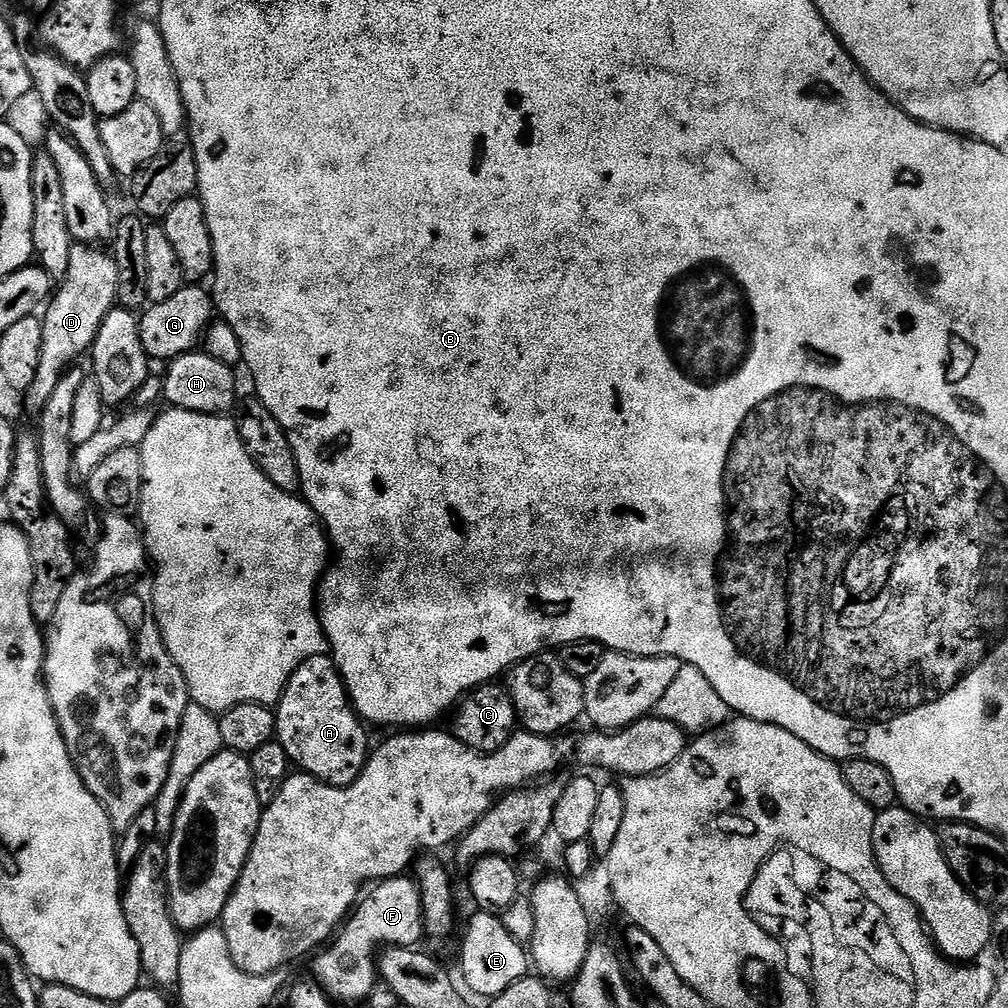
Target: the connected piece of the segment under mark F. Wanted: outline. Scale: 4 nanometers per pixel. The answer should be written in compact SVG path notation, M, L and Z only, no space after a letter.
M411 875L391 876L388 880L379 881L372 890L369 896L367 893L357 903L346 927L315 957L317 960L312 964L311 975L320 983L324 993L337 1005L360 1004L363 1000L365 1003L371 997L372 992L378 987L378 953L381 949L385 946L416 948L419 940L425 939L426 936L420 886Z

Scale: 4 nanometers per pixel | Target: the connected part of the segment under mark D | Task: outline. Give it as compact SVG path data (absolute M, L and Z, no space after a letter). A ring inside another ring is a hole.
M73 243L70 266L42 312L42 358L38 362L38 375L22 396L25 406L33 414L43 411L65 372L79 361L76 359L91 353L92 343L98 338L98 330L102 330L106 314L117 307L117 294L118 266L111 251L94 244Z

